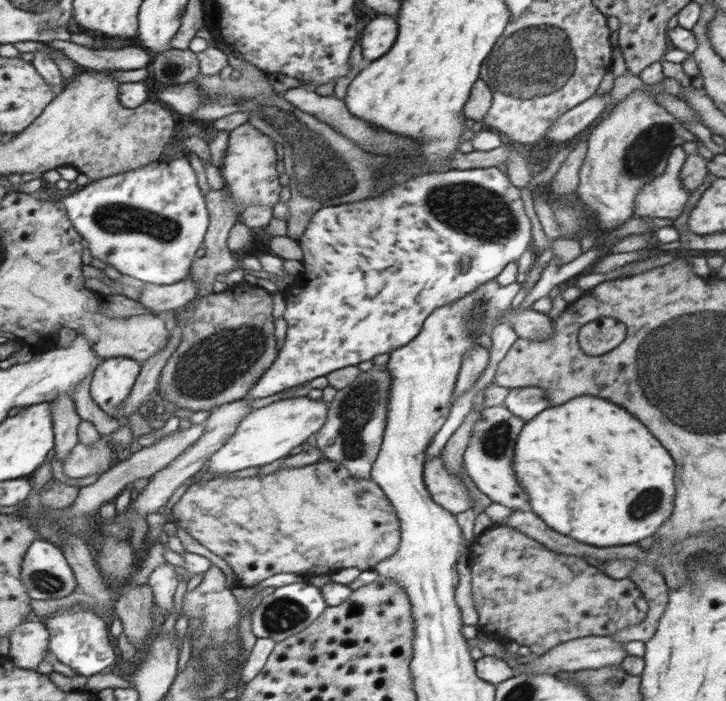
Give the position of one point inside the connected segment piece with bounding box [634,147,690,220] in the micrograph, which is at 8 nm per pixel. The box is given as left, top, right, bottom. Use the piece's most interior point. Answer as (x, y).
(664, 197)

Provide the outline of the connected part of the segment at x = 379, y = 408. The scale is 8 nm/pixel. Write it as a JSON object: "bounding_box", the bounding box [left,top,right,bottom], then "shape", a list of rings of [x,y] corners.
{"bounding_box":[314,365,391,479],"shape":[[[372,365],[365,371],[359,371],[355,380],[349,381],[345,388],[337,390],[327,403],[327,418],[322,430],[315,436],[314,446],[322,456],[331,462],[341,464],[356,479],[370,479],[370,472],[378,452],[382,447],[389,400],[391,375],[387,365]]]}

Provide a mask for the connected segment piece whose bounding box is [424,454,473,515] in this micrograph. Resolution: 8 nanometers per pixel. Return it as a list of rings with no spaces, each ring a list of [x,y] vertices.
[[[440,454],[426,460],[424,467],[425,486],[435,504],[441,506],[450,514],[467,514],[471,509],[465,488],[459,481],[450,476],[446,466],[440,460]]]

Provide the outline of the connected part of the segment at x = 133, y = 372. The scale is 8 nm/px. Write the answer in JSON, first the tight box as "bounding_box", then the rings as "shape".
{"bounding_box":[91,357,142,425],"shape":[[[113,357],[102,360],[94,372],[91,395],[95,402],[121,425],[128,422],[119,408],[129,398],[131,390],[141,375],[142,364],[129,357]]]}

